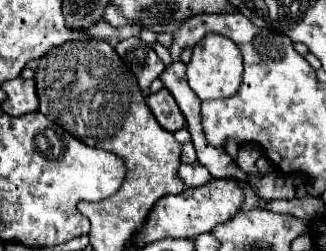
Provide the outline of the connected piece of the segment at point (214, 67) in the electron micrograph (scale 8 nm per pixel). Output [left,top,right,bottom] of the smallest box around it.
[188,35,242,99]

